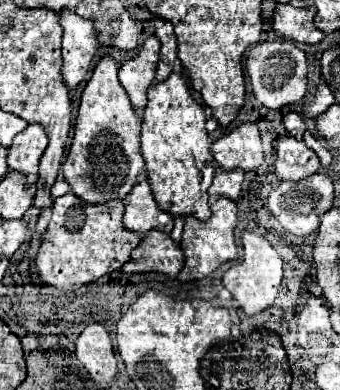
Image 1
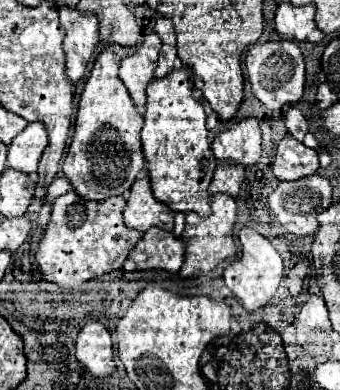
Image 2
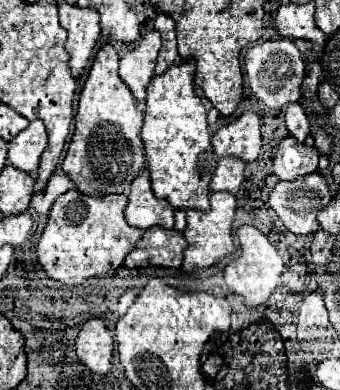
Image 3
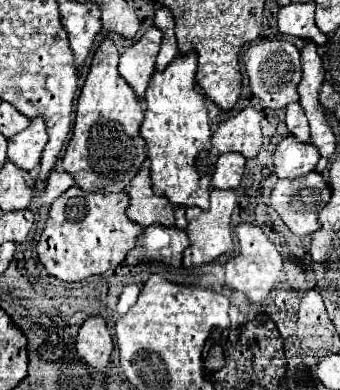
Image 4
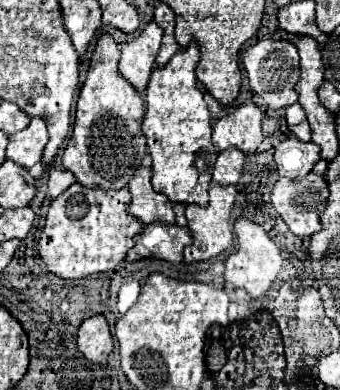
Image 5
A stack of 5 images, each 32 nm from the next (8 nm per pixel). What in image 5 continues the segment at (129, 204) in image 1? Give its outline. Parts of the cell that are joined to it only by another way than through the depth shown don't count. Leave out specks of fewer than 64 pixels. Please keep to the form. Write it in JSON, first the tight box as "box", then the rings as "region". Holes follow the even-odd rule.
{"box":[128,168,174,226],"region":[[[138,168],[134,178],[130,180],[128,190],[132,194],[132,202],[128,206],[128,214],[140,220],[144,226],[152,222],[174,224],[172,202],[164,194],[154,192],[150,184],[150,174],[150,168]]]}

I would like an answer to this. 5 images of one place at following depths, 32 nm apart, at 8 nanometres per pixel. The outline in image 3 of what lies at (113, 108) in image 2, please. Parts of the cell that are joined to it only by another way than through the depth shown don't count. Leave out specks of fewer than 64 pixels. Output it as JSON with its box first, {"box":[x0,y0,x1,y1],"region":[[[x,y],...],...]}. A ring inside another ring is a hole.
{"box":[62,44,146,196],"region":[[[104,44],[80,94],[76,130],[62,162],[62,170],[76,184],[76,190],[88,196],[124,194],[146,164],[140,128],[142,112],[118,76],[118,54],[110,44]]]}

